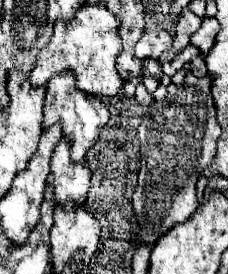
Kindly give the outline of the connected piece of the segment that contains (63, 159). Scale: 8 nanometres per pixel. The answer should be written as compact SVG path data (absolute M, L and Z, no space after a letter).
M66 136L54 148L50 170L52 172L48 182L54 186L56 204L62 204L64 208L74 208L76 204L80 204L80 200L86 200L92 172L86 160L76 164L70 158L70 140Z

